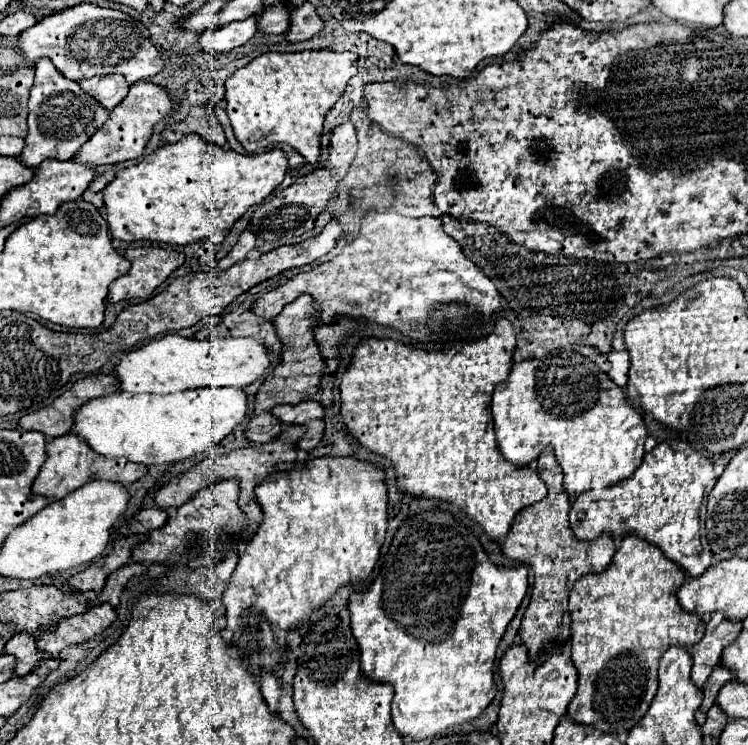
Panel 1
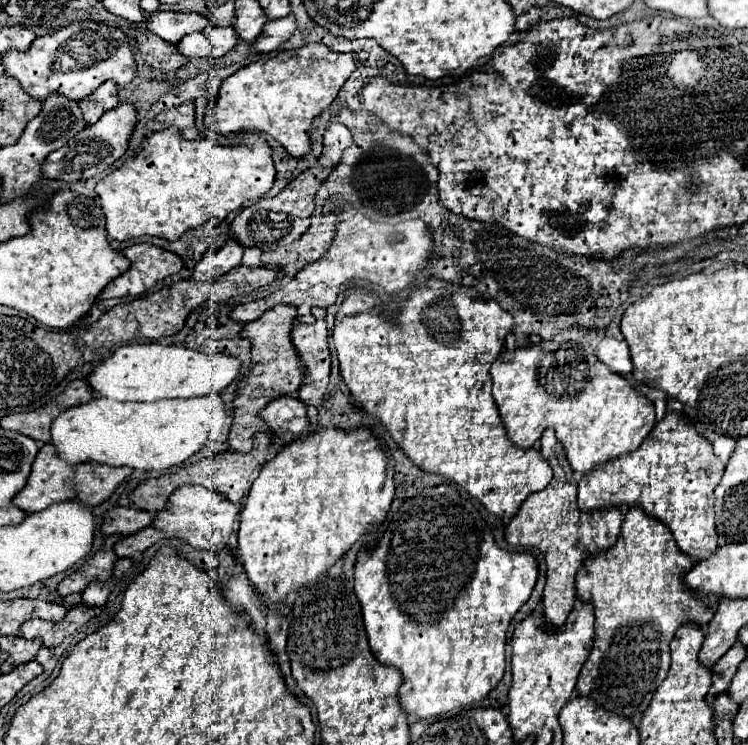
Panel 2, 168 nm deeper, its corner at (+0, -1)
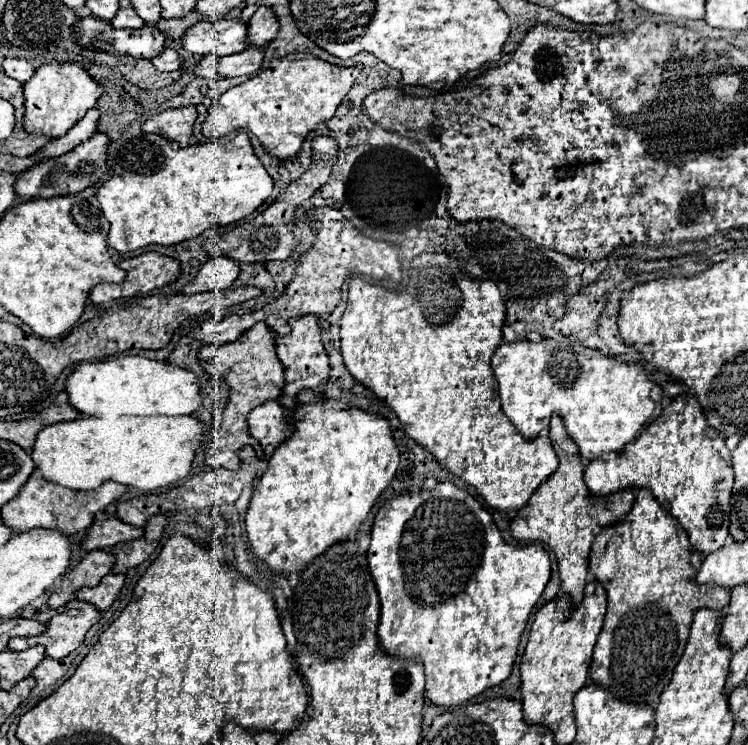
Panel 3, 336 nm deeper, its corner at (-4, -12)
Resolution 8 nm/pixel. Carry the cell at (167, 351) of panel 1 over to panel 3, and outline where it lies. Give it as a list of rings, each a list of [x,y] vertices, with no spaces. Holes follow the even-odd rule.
[[[120,354],[104,362],[82,362],[66,380],[70,404],[82,414],[138,414],[138,416],[184,416],[194,414],[202,402],[202,386],[194,372],[142,356]]]

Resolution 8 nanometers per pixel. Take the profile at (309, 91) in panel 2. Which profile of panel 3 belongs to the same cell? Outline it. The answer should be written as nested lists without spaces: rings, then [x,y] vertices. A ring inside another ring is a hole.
[[[310,52],[272,60],[270,68],[220,96],[220,100],[208,110],[204,136],[218,140],[228,134],[252,132],[272,156],[296,158],[306,136],[320,122],[328,122],[334,116],[338,104],[344,100],[358,74],[360,64],[344,68],[328,64]]]

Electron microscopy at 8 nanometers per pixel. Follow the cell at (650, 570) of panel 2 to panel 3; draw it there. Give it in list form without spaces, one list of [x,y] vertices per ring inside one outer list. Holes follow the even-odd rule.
[[[640,490],[632,510],[596,538],[588,568],[608,594],[608,612],[590,666],[596,686],[624,702],[656,708],[684,652],[694,612],[700,608],[720,612],[730,602],[728,590],[696,584],[700,560],[702,556],[690,548],[682,526],[662,510],[648,490]]]

